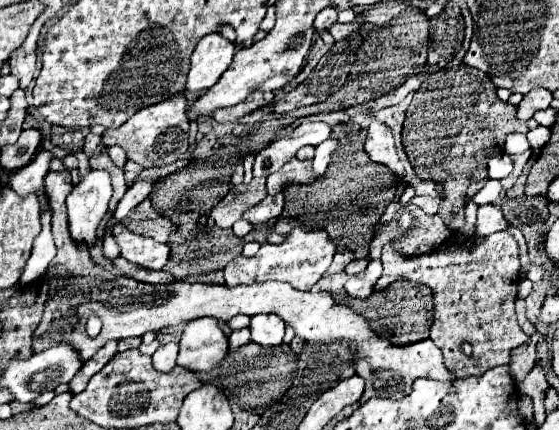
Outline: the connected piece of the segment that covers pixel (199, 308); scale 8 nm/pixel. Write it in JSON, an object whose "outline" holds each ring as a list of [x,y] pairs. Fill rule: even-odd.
{"outline":[[[69,171],[49,173],[45,177],[49,201],[53,207],[53,235],[57,245],[57,255],[51,261],[47,273],[53,275],[49,281],[49,303],[43,315],[41,327],[37,327],[33,335],[33,351],[41,351],[45,347],[53,347],[57,343],[73,343],[73,347],[81,347],[81,355],[91,359],[107,341],[125,339],[125,337],[141,337],[147,331],[159,331],[163,327],[177,327],[191,319],[199,317],[215,317],[219,321],[229,321],[233,315],[259,315],[259,313],[275,313],[287,325],[295,329],[295,333],[307,343],[331,343],[335,339],[347,339],[355,343],[355,371],[365,379],[365,393],[361,403],[367,403],[373,397],[383,399],[403,399],[411,393],[413,381],[417,377],[445,377],[445,381],[455,381],[457,377],[445,367],[441,351],[431,343],[431,339],[417,341],[413,345],[395,347],[389,341],[377,337],[367,321],[353,313],[347,305],[335,305],[331,295],[321,293],[303,293],[289,283],[267,281],[261,285],[241,285],[229,289],[227,285],[203,285],[203,283],[171,283],[171,285],[147,285],[135,279],[117,279],[113,273],[107,273],[101,265],[95,265],[89,251],[77,251],[77,243],[69,239],[67,211],[65,199],[71,185]],[[89,313],[101,315],[103,329],[97,339],[89,339],[85,335],[85,319]]]}

